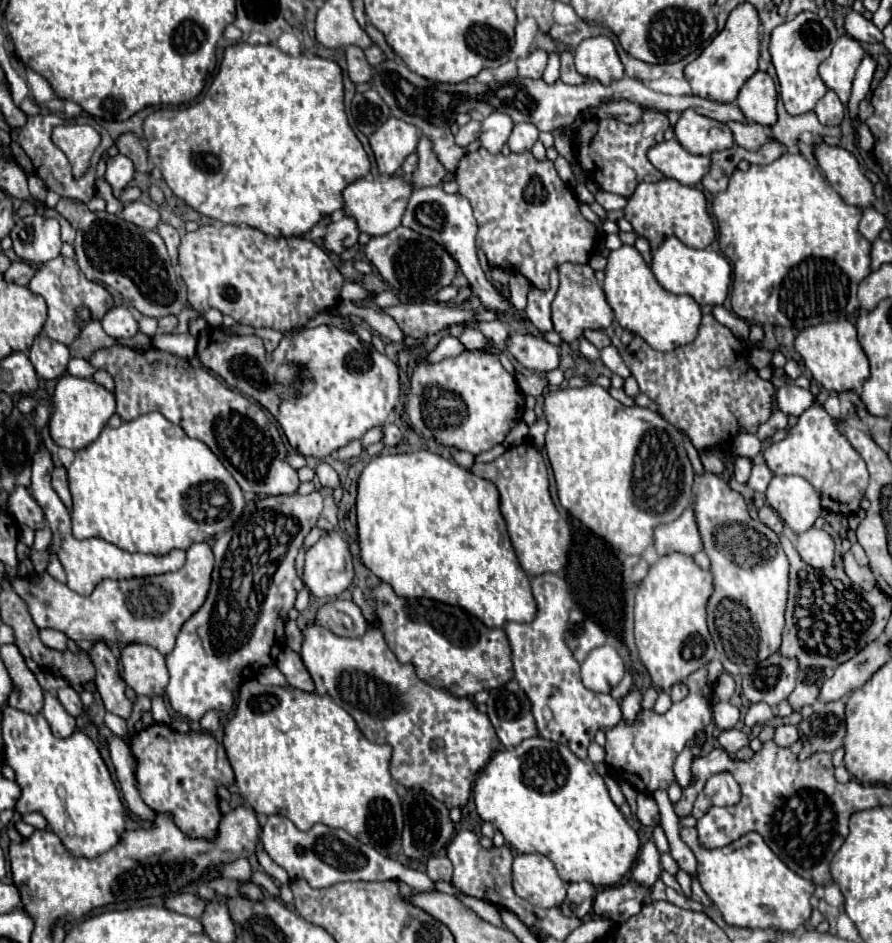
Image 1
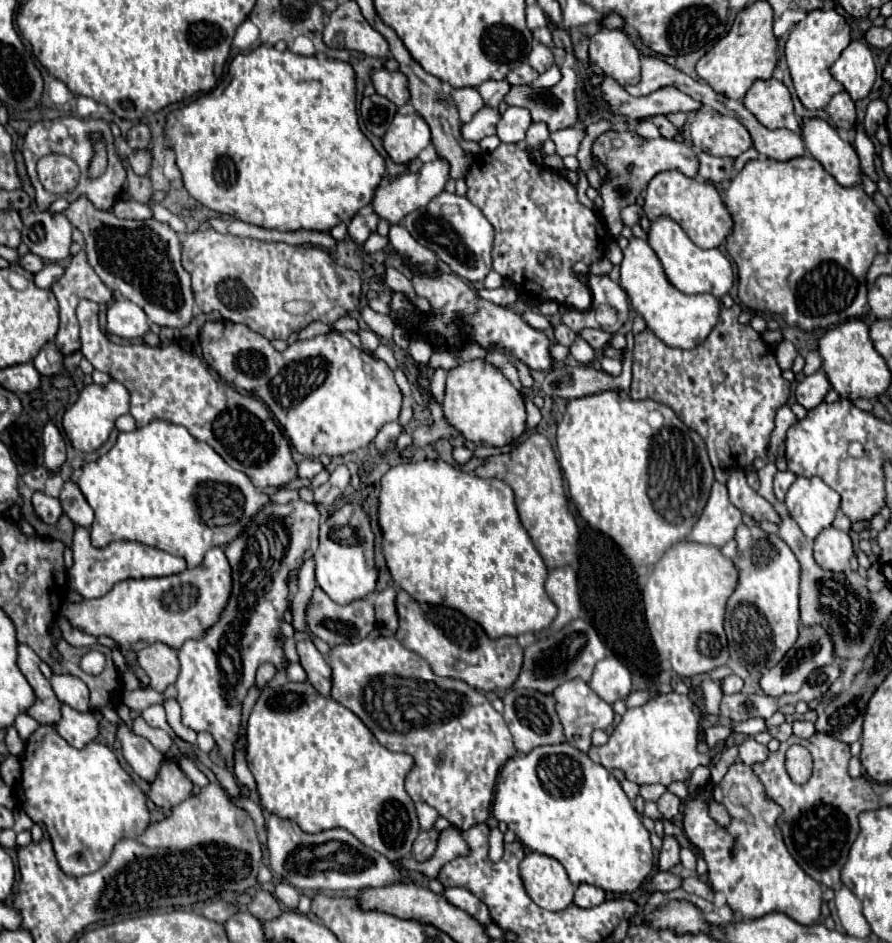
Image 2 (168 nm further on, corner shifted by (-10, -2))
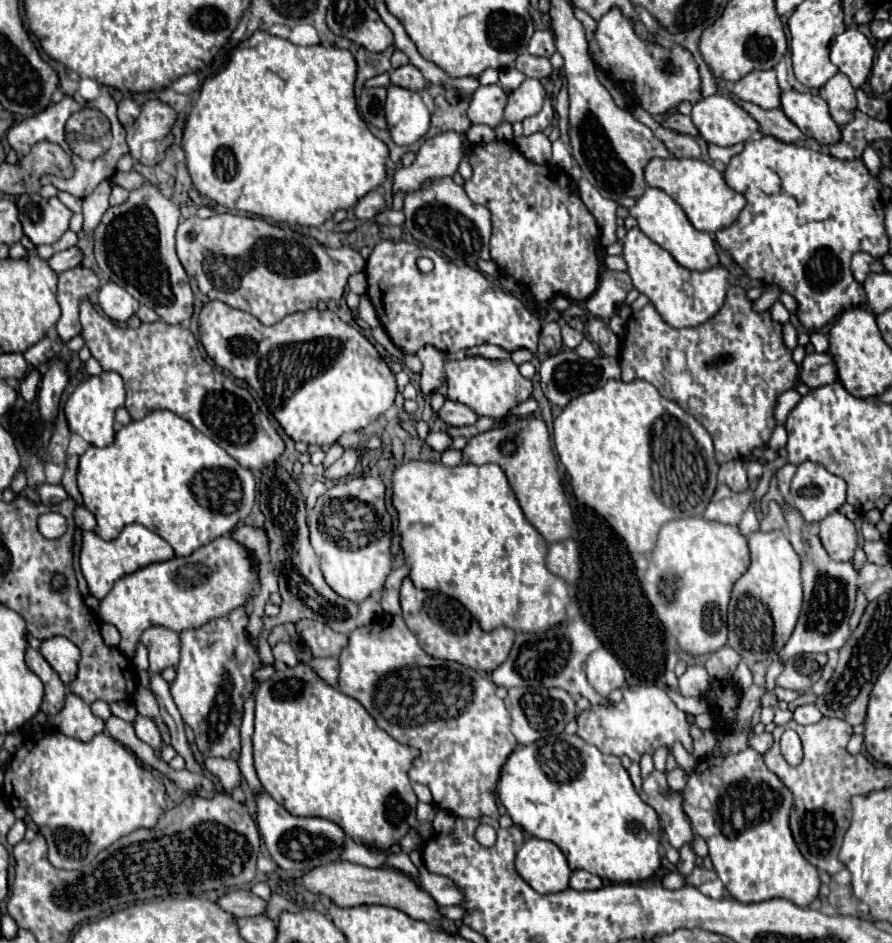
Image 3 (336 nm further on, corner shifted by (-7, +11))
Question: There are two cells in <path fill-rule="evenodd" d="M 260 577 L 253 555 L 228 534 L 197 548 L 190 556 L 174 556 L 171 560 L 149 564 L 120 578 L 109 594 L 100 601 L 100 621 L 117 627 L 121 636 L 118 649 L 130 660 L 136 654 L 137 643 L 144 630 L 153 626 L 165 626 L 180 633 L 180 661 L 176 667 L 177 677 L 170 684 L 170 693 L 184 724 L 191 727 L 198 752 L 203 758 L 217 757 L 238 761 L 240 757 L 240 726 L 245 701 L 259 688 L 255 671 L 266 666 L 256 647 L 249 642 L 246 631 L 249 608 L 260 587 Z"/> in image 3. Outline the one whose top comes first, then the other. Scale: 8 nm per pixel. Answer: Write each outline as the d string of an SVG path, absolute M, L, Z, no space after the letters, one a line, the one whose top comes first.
M231 534L219 536L190 556L174 556L165 562L149 564L117 580L100 601L99 619L117 627L121 636L118 649L132 660L141 635L150 627L165 626L180 633L227 616L235 608L251 608L260 577L256 560L247 548Z
M239 607L207 624L180 632L180 661L170 693L186 726L191 727L202 757L238 761L245 701L258 690L255 671L266 666L246 631L249 608Z

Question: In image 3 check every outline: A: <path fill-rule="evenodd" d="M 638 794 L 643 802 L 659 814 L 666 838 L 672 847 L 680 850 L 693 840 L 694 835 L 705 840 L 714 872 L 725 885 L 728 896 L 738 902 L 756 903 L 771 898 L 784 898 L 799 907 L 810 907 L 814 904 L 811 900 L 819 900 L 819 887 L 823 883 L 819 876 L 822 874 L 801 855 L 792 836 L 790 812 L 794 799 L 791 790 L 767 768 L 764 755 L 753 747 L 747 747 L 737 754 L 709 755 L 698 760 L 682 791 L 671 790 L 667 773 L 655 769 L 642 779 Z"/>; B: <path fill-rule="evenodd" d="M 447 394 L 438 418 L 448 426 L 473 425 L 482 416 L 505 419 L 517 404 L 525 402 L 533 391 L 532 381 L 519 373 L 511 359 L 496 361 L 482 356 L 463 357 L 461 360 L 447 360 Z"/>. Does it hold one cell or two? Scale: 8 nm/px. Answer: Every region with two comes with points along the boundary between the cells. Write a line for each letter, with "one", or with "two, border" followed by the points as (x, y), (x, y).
A: two, border (682, 791), (682, 809), (691, 824), (694, 834)
B: two, border (448, 399), (465, 403), (479, 417)

